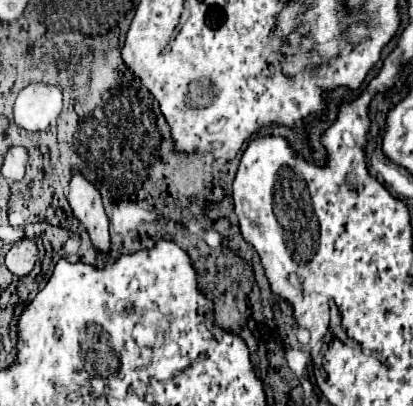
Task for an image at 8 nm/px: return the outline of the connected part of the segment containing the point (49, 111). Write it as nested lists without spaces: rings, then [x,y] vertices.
[[[32,83],[24,87],[12,105],[12,119],[26,131],[48,129],[62,111],[62,93],[56,85]]]

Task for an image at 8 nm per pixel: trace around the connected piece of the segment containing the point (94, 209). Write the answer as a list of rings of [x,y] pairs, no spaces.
[[[74,173],[68,183],[68,203],[74,211],[74,217],[88,229],[92,243],[98,251],[108,253],[110,235],[108,235],[108,217],[102,205],[102,197],[94,183],[88,181],[82,173]]]

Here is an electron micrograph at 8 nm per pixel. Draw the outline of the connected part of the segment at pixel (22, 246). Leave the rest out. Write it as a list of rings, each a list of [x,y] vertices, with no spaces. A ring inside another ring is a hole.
[[[28,237],[20,239],[18,243],[12,245],[12,249],[6,253],[6,267],[18,275],[18,277],[24,277],[32,271],[34,263],[38,259],[38,249],[36,249],[36,243]]]

